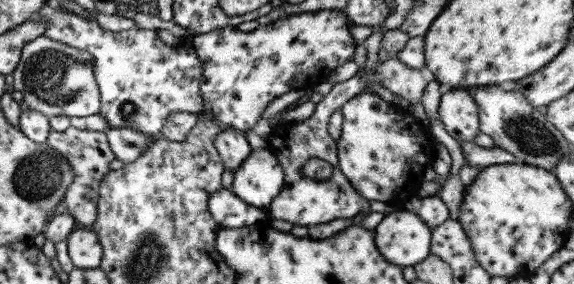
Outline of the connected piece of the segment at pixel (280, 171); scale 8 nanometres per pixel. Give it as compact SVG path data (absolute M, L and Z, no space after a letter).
M270 147L253 149L234 170L231 191L243 202L263 209L281 192L285 171Z

